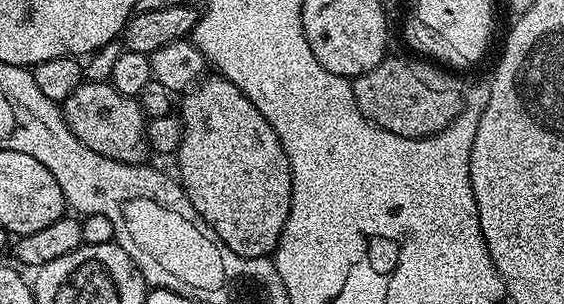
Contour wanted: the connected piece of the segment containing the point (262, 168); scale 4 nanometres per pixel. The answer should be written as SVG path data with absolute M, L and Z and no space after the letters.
M215 73L204 78L182 96L183 136L177 152L178 182L189 197L193 209L217 233L233 253L246 259L266 259L279 244L291 204L291 166L285 149L269 121L261 117L257 105L245 97L237 85Z

